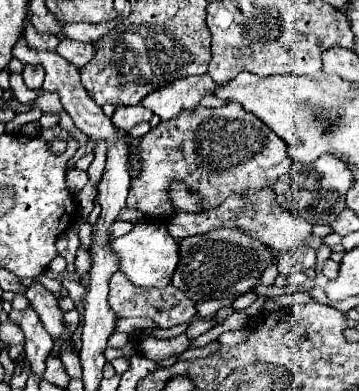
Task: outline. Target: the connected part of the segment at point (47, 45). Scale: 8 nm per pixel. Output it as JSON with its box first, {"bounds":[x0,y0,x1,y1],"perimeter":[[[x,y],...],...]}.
{"bounds":[24,23,58,51],"perimeter":[[[30,23],[26,25],[26,31],[24,31],[24,39],[26,43],[30,45],[30,49],[38,49],[38,51],[56,51],[58,47],[58,37],[54,35],[44,35],[44,33],[38,33]]]}

